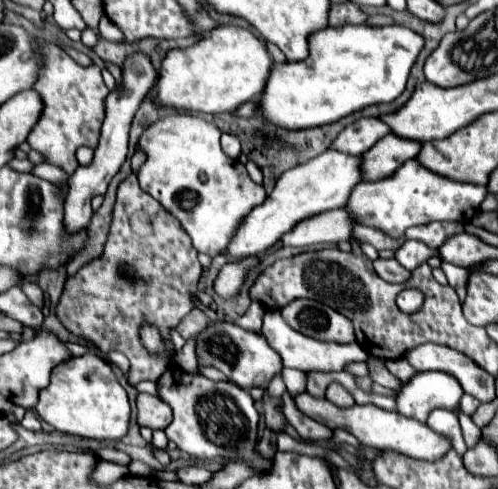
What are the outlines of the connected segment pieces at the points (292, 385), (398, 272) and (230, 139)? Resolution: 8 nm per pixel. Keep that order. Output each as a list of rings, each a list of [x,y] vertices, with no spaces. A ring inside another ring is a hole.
[[[283,373],[283,381],[291,395],[301,395],[305,391],[305,381],[301,381],[301,377],[291,377],[291,373]]]
[[[377,259],[373,261],[377,275],[389,283],[403,283],[409,279],[409,271],[397,259]]]
[[[223,133],[223,135],[221,135],[221,147],[223,147],[223,151],[225,151],[229,157],[233,157],[233,159],[237,159],[239,153],[241,153],[241,143],[239,143],[239,139],[237,139],[235,135],[229,135],[229,133]]]

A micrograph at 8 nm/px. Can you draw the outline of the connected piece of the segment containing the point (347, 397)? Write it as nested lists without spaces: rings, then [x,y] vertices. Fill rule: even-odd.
[[[331,383],[331,385],[327,387],[325,397],[332,402],[333,405],[337,405],[337,407],[341,407],[341,409],[355,405],[351,393],[347,393],[339,383]]]

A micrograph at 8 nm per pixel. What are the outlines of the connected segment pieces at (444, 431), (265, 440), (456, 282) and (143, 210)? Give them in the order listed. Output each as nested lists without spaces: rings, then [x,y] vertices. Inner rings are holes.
[[[434,409],[427,419],[427,425],[431,429],[435,429],[437,433],[449,437],[453,441],[453,449],[463,455],[467,451],[465,447],[465,441],[463,441],[463,435],[461,435],[461,427],[459,427],[459,419],[457,419],[457,413],[455,411],[447,409]]]
[[[265,428],[264,433],[259,444],[256,446],[256,450],[261,456],[266,457],[266,459],[273,458],[277,451],[276,445],[271,445],[271,432],[269,428]]]
[[[443,263],[443,265],[441,265],[441,269],[445,271],[445,275],[447,275],[447,279],[449,279],[449,285],[451,285],[451,287],[465,285],[467,275],[469,275],[469,271],[467,271],[467,269],[457,267],[457,265],[449,265],[449,263]]]
[[[129,175],[117,189],[111,233],[103,255],[67,279],[55,313],[67,331],[95,343],[103,353],[123,353],[131,363],[131,385],[143,379],[155,381],[169,361],[145,351],[139,341],[139,327],[147,321],[157,325],[163,337],[169,337],[169,329],[177,327],[193,309],[191,295],[213,307],[211,295],[197,289],[199,273],[197,249],[185,229],[141,189],[135,175]]]

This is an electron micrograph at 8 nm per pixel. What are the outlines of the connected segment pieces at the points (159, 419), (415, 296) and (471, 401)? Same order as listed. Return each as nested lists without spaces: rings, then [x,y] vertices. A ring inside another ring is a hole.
[[[137,395],[137,423],[149,429],[165,429],[171,423],[169,405],[157,395]]]
[[[405,289],[396,298],[399,309],[404,313],[411,314],[422,306],[425,300],[424,294],[417,289]]]
[[[463,395],[461,397],[461,403],[459,403],[459,409],[465,413],[465,415],[473,415],[479,407],[479,401],[473,397],[473,395]]]

